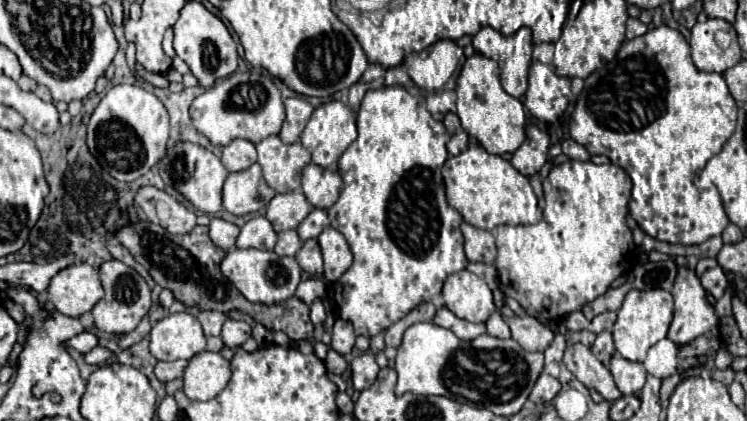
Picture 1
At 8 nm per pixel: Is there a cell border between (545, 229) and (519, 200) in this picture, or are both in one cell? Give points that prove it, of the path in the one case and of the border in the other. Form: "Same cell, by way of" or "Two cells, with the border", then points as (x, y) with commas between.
Two cells, with the border (494, 232), (497, 227), (503, 225), (519, 226), (537, 224), (541, 220), (541, 217), (543, 217), (543, 211), (541, 206)

